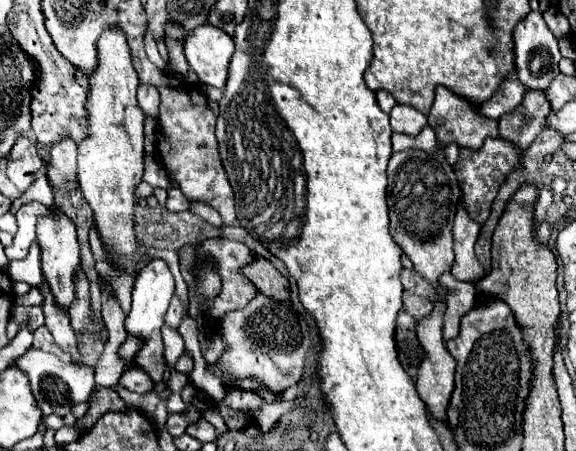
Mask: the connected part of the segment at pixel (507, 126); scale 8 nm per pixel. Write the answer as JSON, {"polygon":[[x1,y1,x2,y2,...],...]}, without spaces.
{"polygon":[[527,90,523,102,511,114,499,120,499,138,515,144,519,150,531,146,531,142,547,128,545,120,551,108,545,96,537,90]]}

